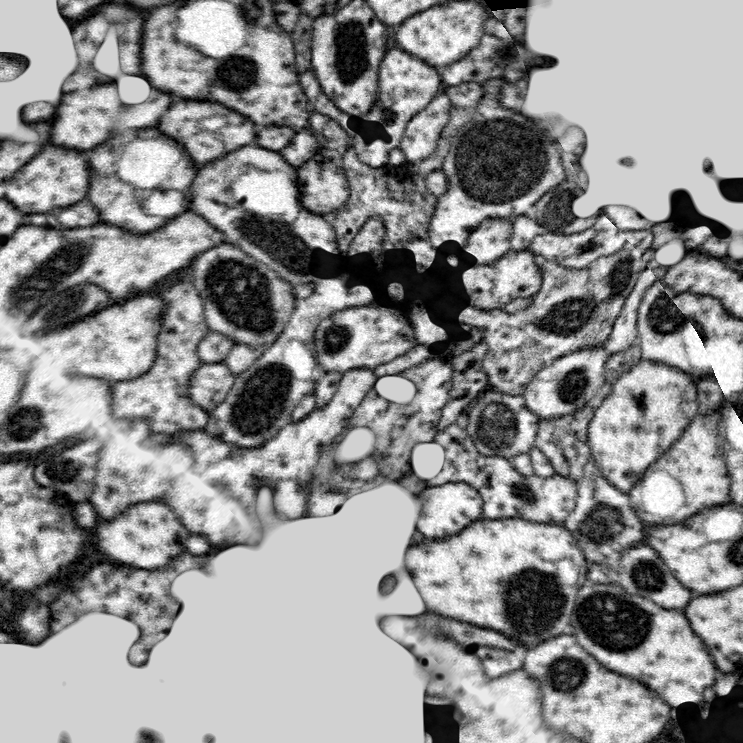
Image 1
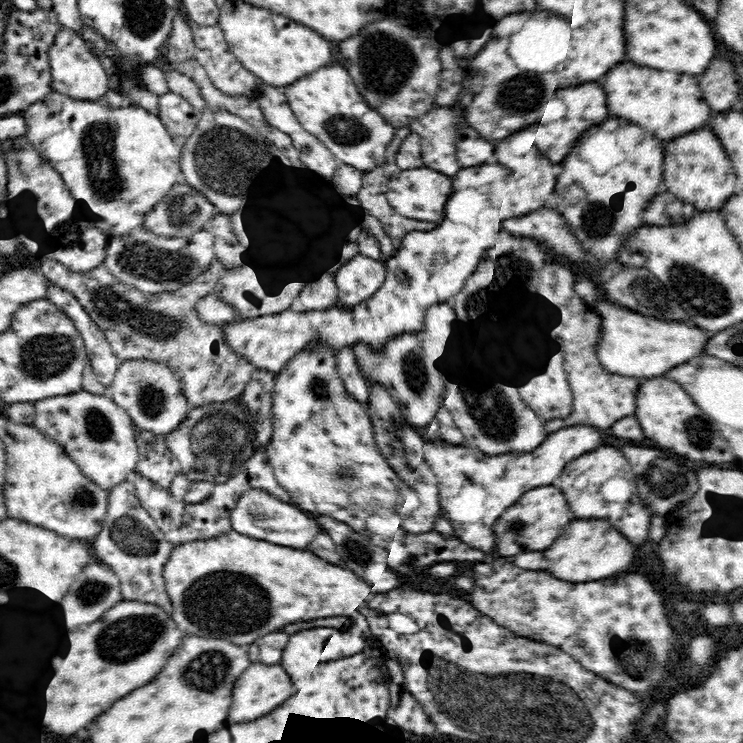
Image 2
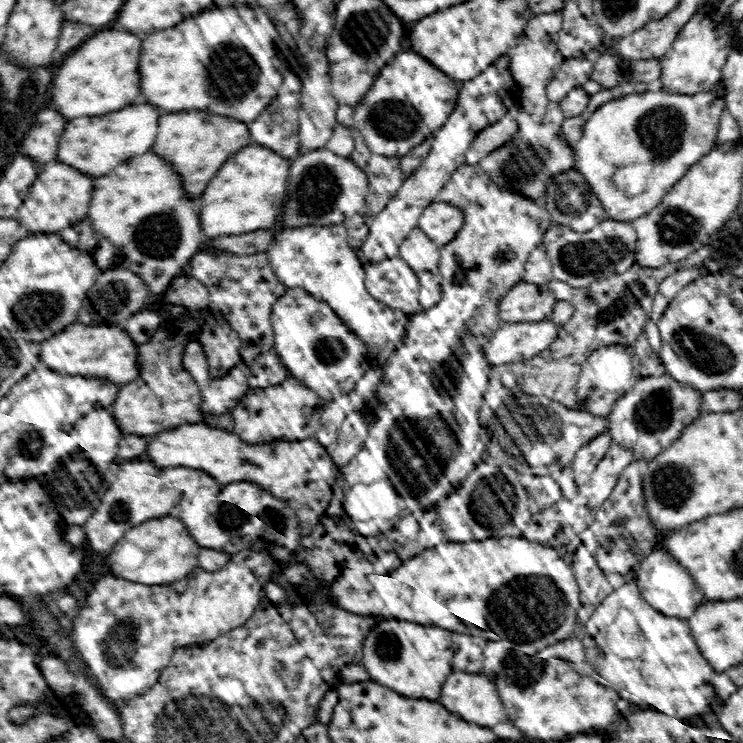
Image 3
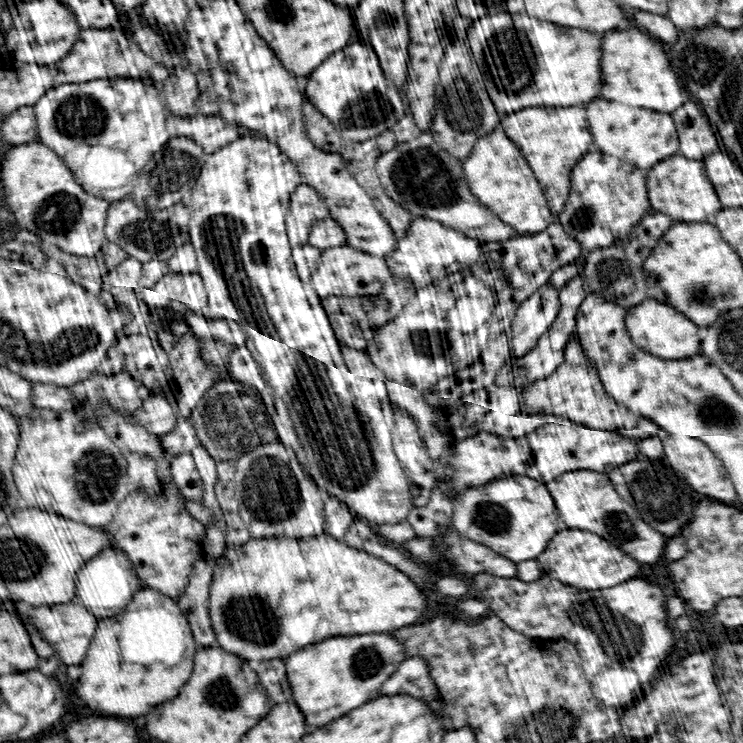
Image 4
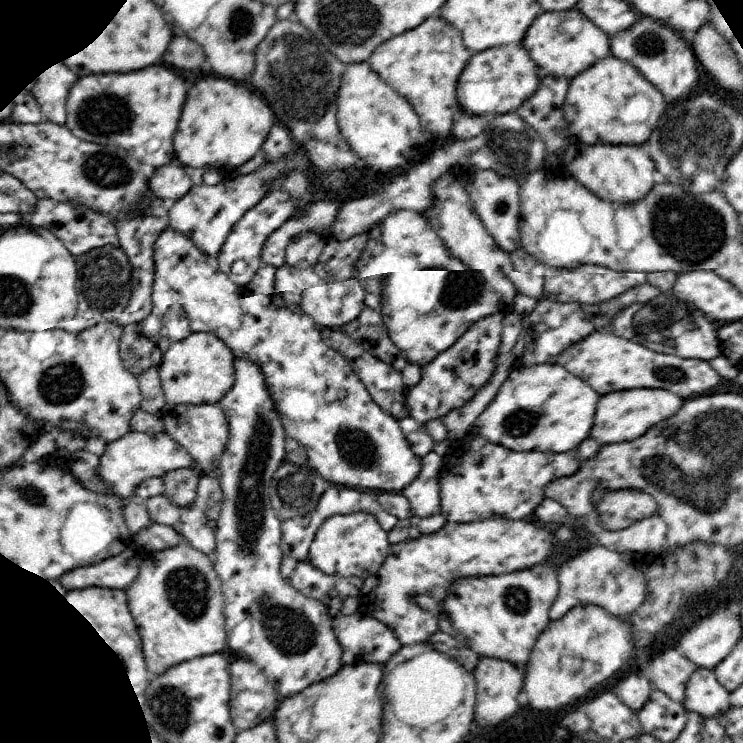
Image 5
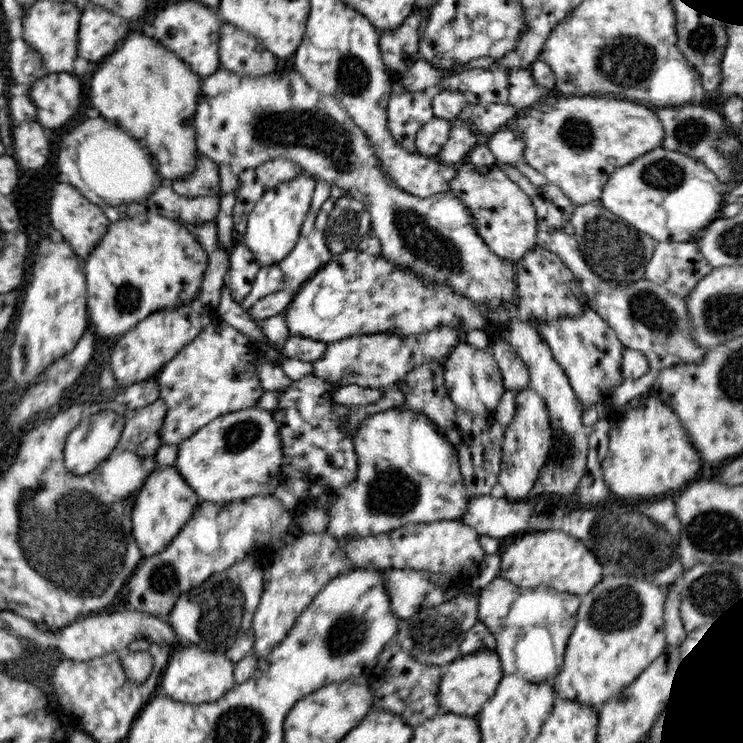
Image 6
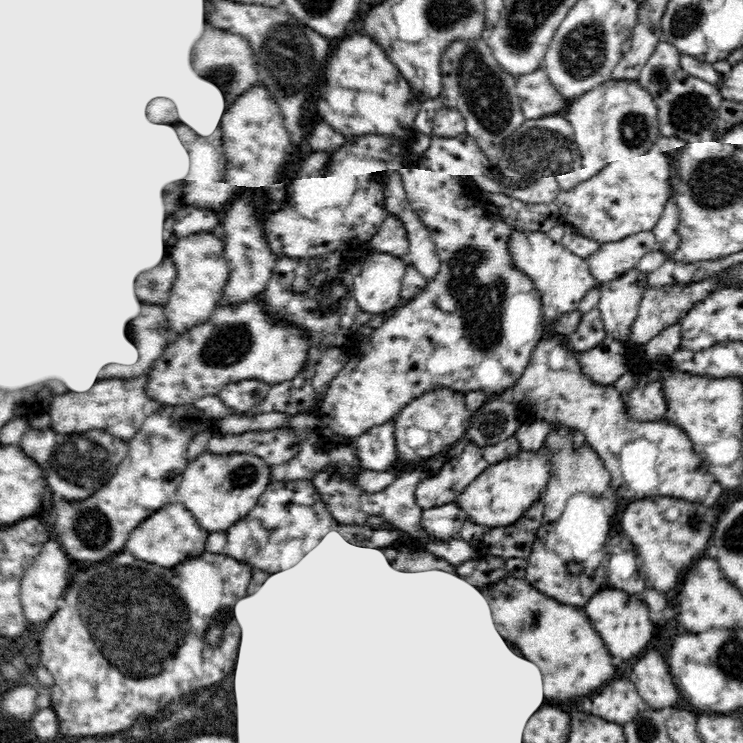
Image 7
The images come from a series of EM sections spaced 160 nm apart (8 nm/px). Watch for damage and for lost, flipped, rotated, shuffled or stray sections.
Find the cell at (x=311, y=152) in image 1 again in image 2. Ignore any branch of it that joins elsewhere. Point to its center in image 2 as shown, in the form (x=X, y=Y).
(x=437, y=127)

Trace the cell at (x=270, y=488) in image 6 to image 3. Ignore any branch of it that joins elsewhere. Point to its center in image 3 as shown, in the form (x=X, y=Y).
(x=221, y=515)

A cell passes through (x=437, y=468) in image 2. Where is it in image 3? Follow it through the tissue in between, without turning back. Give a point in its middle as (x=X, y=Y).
(x=302, y=474)

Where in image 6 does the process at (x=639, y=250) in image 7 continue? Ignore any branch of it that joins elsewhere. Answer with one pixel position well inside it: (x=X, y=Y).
(x=504, y=145)

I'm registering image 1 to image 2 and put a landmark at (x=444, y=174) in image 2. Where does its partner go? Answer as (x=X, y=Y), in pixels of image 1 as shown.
(x=296, y=156)

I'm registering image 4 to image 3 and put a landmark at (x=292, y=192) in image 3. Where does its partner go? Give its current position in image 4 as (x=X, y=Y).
(x=459, y=186)

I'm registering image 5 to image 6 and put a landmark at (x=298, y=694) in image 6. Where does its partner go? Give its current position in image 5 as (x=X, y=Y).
(x=618, y=211)

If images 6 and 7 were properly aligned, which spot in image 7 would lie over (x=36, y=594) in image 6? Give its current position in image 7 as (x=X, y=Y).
(x=80, y=655)

